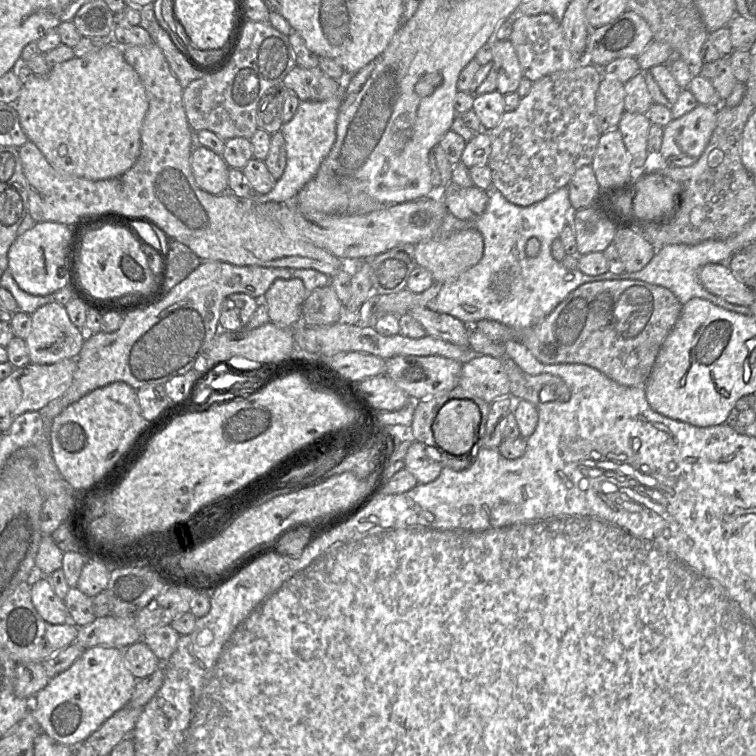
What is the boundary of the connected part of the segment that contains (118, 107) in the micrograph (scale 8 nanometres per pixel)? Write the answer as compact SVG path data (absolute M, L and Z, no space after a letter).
M108 41L106 45L96 52L88 53L82 57L75 56L67 61L54 65L45 75L35 75L22 86L14 106L18 112L22 129L28 140L39 148L49 164L58 172L88 180L104 180L123 174L131 168L138 159L140 154L141 127L148 110L148 98L137 72L124 59L122 48L113 41Z

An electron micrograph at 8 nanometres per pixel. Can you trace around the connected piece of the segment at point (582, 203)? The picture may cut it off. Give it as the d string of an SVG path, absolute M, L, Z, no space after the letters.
M591 165L579 168L568 182L572 212L591 206L600 188Z

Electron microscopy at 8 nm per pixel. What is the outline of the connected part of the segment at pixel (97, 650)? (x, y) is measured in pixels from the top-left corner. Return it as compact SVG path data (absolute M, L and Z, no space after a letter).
M100 645L88 648L68 669L53 677L38 691L31 700L31 711L41 731L63 745L76 746L83 743L111 715L126 706L133 694L135 677L126 668L125 649Z

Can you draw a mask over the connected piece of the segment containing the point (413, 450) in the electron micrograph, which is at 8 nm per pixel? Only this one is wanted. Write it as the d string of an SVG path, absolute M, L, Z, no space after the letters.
M415 441L406 453L405 469L416 477L418 484L428 484L438 478L443 467L428 456L421 442Z

